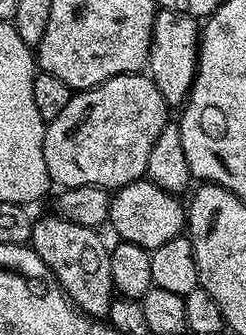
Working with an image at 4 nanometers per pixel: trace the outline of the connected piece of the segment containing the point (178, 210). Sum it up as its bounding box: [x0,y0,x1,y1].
[110,179,185,250]

